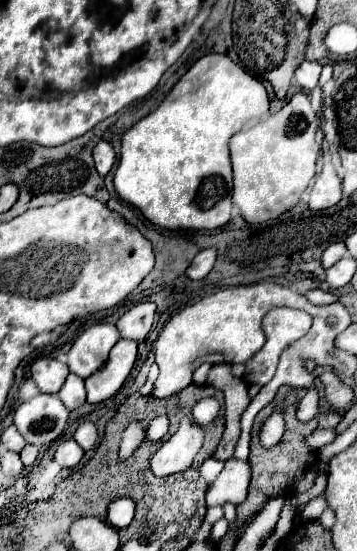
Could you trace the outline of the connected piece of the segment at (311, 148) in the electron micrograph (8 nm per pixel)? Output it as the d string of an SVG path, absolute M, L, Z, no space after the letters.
M297 92L287 106L283 106L277 114L269 116L267 120L255 124L249 130L237 132L231 142L231 164L233 164L233 204L239 206L243 218L251 224L261 224L281 216L283 212L291 210L297 202L301 192L309 186L311 178L315 176L315 160L319 154L319 144L315 140L317 134L317 114L311 108L309 98L303 92Z

